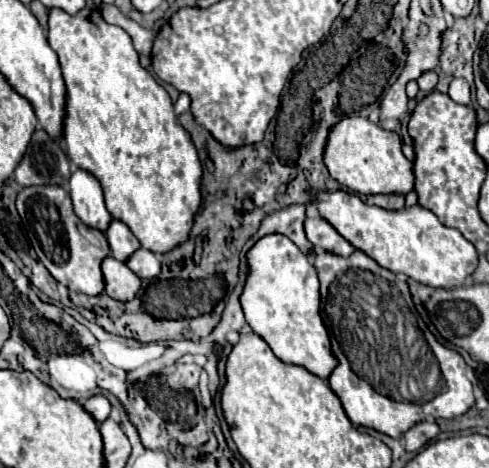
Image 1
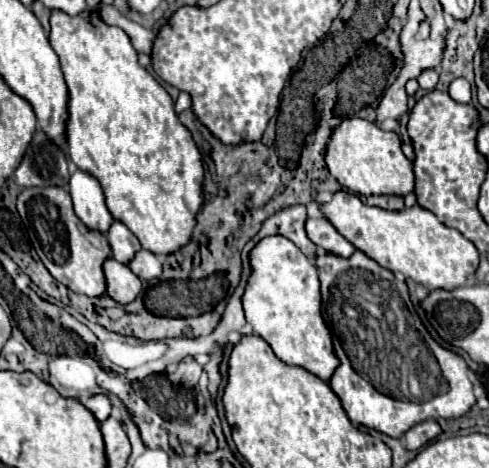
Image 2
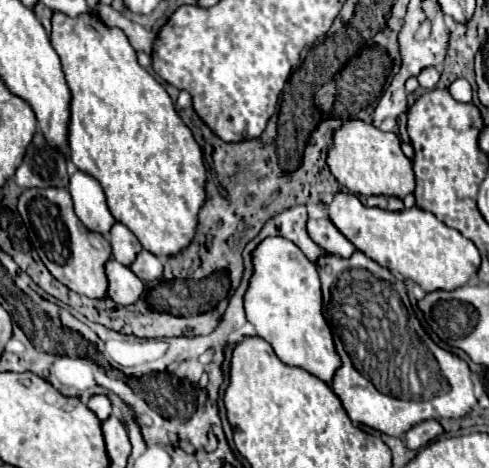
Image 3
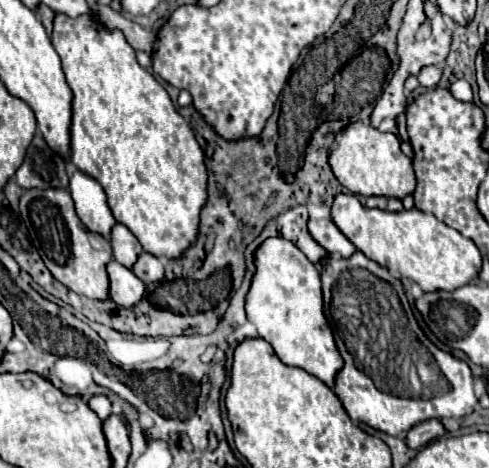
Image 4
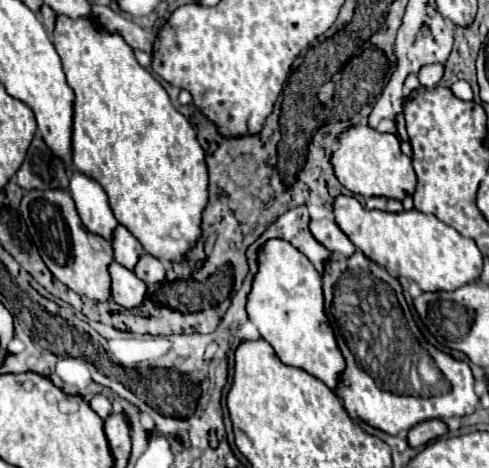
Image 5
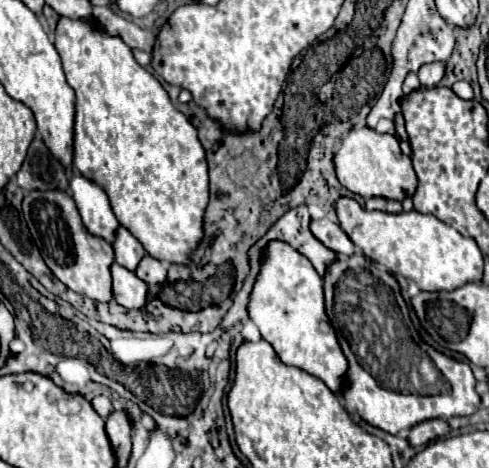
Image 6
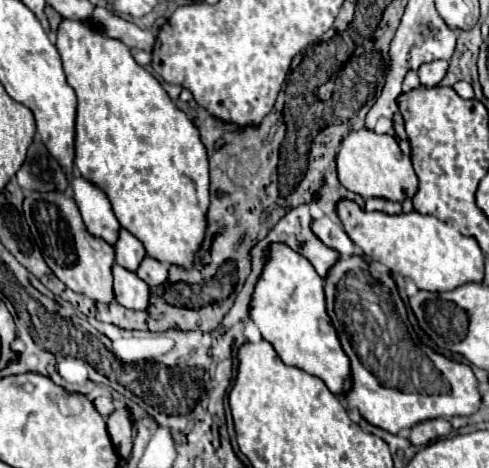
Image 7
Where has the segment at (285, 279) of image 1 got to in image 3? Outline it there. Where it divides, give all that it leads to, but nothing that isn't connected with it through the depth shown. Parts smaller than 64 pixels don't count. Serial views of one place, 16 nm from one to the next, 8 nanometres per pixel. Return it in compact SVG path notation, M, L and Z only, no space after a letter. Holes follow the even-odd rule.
M282 236L266 238L254 250L252 262L254 274L244 296L248 322L256 326L258 336L274 348L284 364L304 368L332 386L332 376L336 374L336 368L340 368L340 356L332 344L332 330L322 314L322 292L316 264Z

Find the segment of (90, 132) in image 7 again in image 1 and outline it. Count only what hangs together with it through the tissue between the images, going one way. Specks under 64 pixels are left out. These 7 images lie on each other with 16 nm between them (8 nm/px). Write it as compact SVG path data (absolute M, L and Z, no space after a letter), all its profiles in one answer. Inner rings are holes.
M52 8L48 24L48 42L60 58L68 92L64 120L64 146L68 158L80 170L98 178L108 212L124 222L144 248L154 254L172 252L172 248L178 248L188 240L194 216L202 204L202 164L192 138L174 114L168 92L140 66L130 36L122 28L106 24L98 10L84 8L76 16L70 16L64 10Z

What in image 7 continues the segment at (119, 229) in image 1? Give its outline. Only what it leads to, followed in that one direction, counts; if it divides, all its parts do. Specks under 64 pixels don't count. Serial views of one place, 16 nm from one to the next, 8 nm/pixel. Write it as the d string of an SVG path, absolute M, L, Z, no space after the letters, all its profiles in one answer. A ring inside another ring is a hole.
M120 230L120 238L116 242L116 264L120 264L130 272L136 272L140 260L144 258L146 258L146 250L142 242L136 236L132 236L128 230Z

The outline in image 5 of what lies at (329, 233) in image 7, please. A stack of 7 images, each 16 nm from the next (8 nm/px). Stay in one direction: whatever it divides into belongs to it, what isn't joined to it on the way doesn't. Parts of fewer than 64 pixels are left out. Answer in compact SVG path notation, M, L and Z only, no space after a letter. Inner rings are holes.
M328 218L312 220L310 232L320 244L324 244L336 256L352 256L356 252L354 244L348 240L348 236L340 230L340 226L334 220L328 220Z

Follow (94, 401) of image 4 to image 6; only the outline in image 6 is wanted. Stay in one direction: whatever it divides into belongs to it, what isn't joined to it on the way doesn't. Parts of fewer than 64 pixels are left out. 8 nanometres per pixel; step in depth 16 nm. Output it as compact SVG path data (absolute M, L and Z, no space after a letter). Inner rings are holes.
M98 396L98 398L94 398L94 400L92 400L92 406L96 408L96 412L100 412L102 418L110 416L112 410L114 410L114 408L112 408L112 400L106 398L106 396Z

